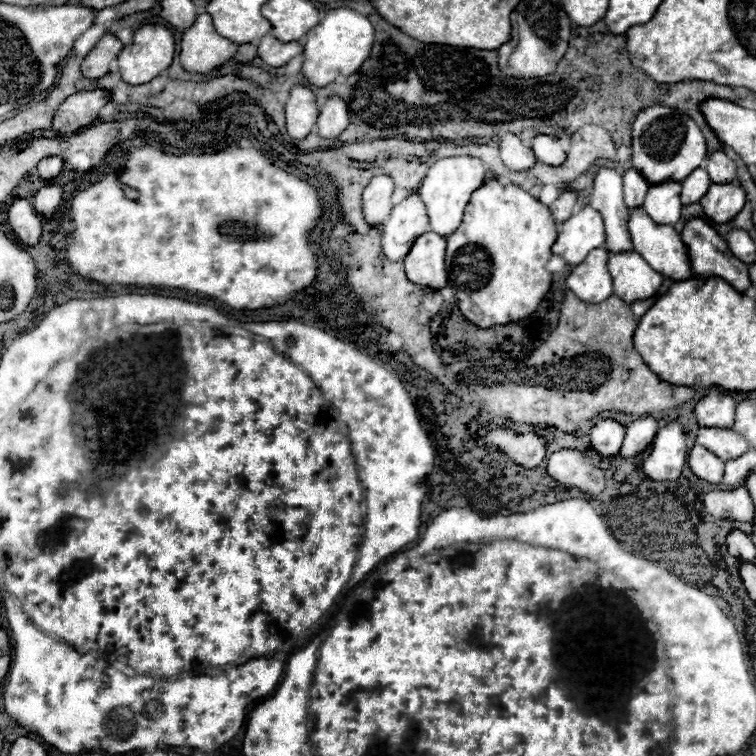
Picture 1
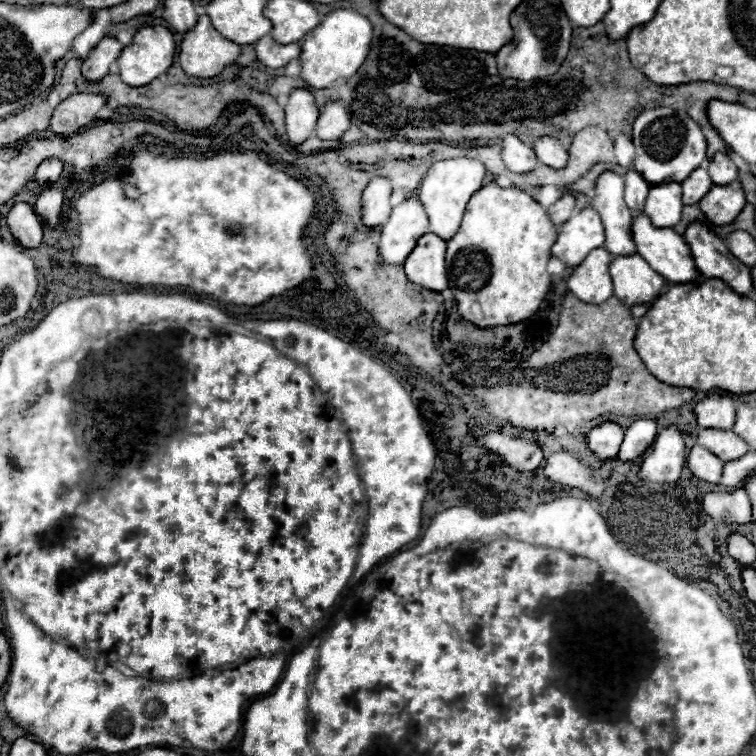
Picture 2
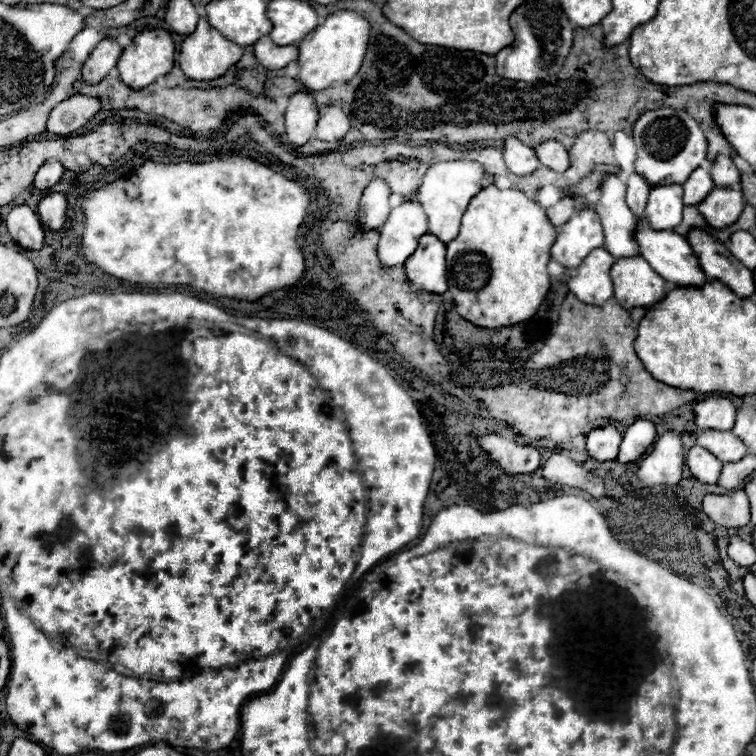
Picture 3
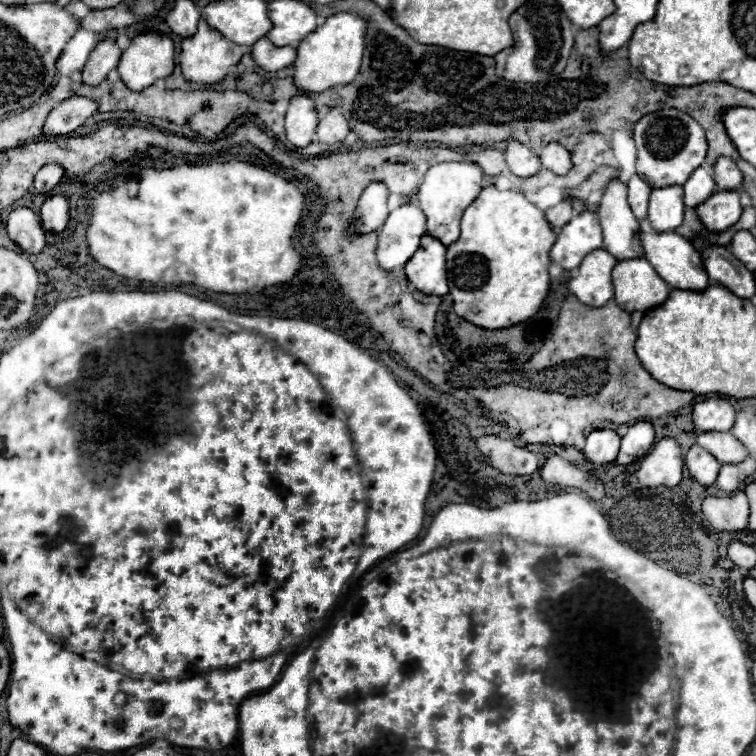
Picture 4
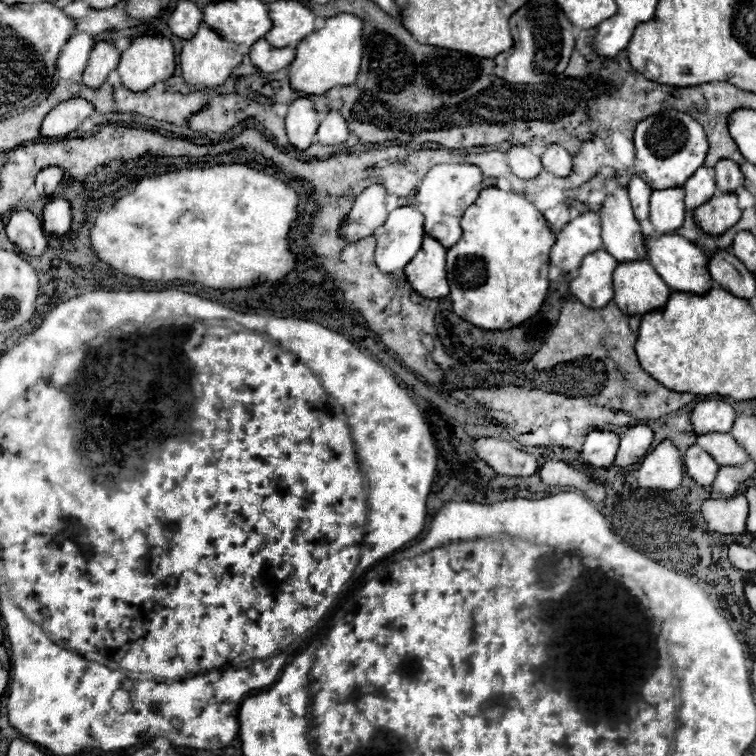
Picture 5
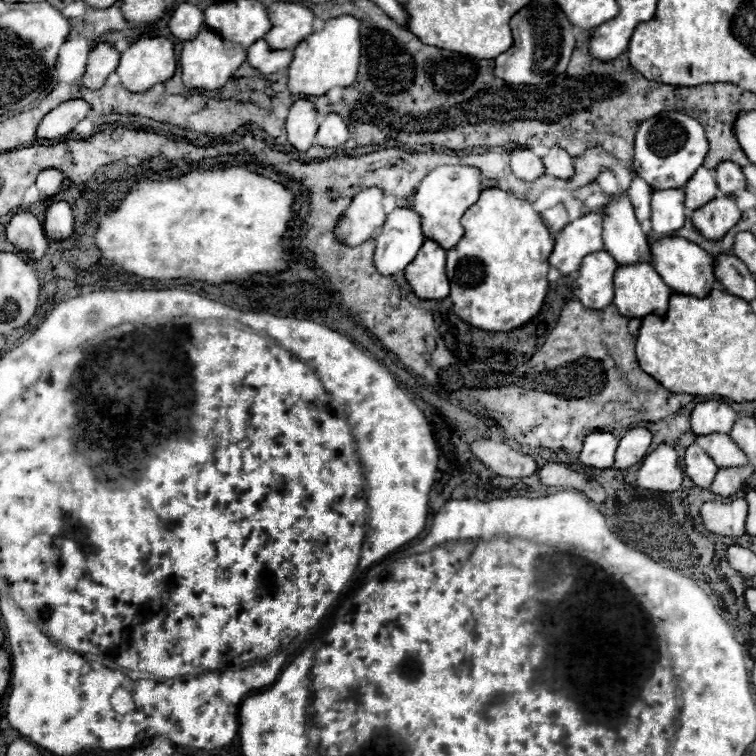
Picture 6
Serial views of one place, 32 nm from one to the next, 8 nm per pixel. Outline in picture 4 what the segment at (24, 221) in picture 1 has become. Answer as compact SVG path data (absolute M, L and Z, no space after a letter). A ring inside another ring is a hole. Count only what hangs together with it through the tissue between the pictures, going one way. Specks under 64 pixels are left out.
M16 208L10 212L6 230L10 240L28 254L40 254L46 248L46 232L40 218L30 208Z

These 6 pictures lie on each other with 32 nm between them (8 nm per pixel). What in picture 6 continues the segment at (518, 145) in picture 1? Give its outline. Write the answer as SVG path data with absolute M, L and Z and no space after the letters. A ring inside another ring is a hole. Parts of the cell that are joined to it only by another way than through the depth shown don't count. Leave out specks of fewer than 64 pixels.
M516 148L510 152L510 168L518 180L534 182L546 174L542 158L526 148Z

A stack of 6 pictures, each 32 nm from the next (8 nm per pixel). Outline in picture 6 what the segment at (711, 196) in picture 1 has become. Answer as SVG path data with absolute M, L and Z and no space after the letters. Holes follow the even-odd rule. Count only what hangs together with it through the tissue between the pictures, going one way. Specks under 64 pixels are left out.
M718 196L710 204L694 210L690 220L706 240L722 240L726 232L738 224L740 216L742 212L738 210L734 196Z

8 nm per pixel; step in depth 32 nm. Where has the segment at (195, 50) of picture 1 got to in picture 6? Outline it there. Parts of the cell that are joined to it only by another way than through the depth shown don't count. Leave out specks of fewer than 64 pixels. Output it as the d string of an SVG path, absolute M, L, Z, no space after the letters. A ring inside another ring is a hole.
M204 28L194 40L182 42L182 54L180 54L182 82L188 90L202 90L202 92L220 90L234 76L234 72L240 68L244 60L246 60L246 48L226 42L210 28Z

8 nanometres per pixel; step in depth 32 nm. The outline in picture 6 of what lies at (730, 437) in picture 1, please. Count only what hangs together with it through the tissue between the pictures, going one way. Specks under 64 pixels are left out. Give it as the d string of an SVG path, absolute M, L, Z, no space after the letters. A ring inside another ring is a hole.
M708 434L708 436L698 436L696 444L712 456L714 464L718 468L738 468L746 466L748 458L742 454L742 450L730 440L728 434Z

